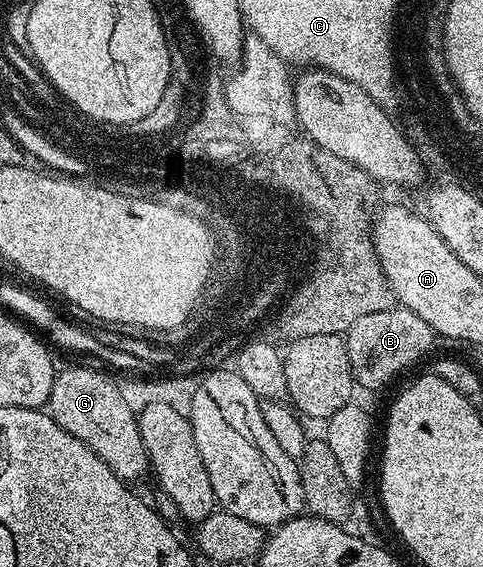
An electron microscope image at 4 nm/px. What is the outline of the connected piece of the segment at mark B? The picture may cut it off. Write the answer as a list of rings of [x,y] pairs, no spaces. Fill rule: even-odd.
[[[402,305],[359,317],[345,334],[348,363],[354,382],[361,388],[385,386],[395,375],[419,360],[431,347],[435,334],[419,315]]]

